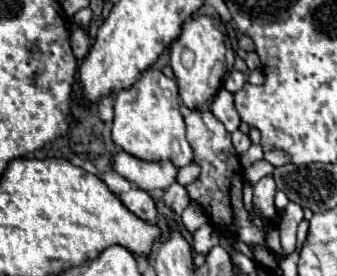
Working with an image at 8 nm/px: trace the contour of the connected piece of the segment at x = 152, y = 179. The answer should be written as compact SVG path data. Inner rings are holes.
M117 150L111 156L111 166L137 188L155 194L155 199L162 198L167 186L171 186L177 176L177 168L171 162L145 162L123 150Z

